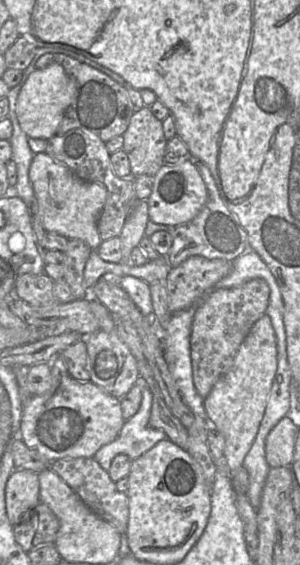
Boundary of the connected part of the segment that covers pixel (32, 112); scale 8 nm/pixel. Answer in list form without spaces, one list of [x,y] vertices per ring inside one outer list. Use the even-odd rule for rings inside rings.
[[[56,63],[37,68],[24,81],[16,101],[16,116],[28,138],[48,140],[57,134],[63,115],[75,93],[75,78]]]

